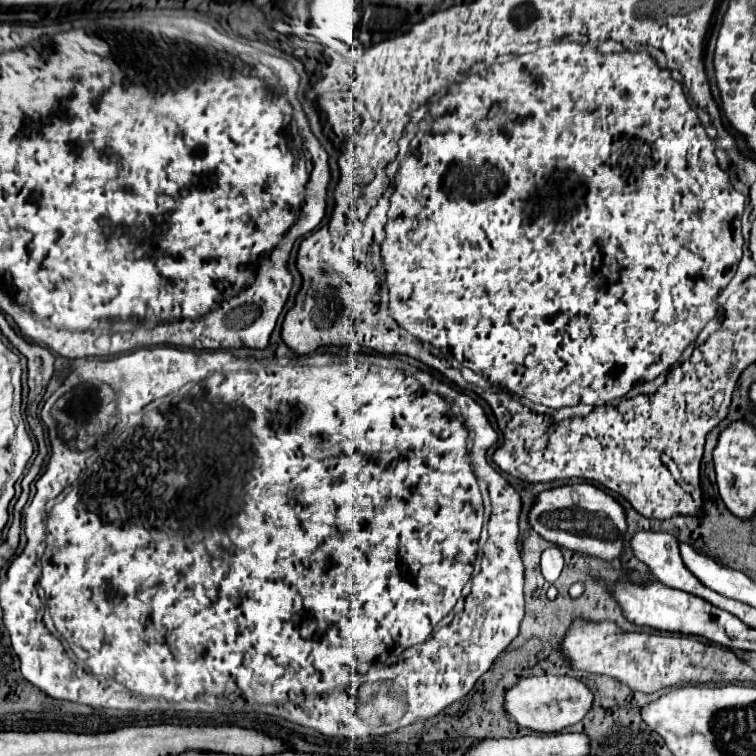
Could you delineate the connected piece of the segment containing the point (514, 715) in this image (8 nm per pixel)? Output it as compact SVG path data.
M542 675L522 679L518 685L506 691L504 695L504 711L508 719L514 719L520 727L538 731L538 733L556 733L568 725L582 721L586 711L592 705L592 693L588 687L566 675Z

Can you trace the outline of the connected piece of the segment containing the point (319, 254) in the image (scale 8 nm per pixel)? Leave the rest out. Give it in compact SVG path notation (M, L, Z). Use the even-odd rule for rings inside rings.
M354 223L355 229L331 229L329 224L322 229L312 231L302 239L298 249L298 271L302 273L302 289L296 295L294 307L286 313L282 325L284 343L300 355L316 351L320 345L348 345L358 335L376 335L376 351L380 353L406 353L408 341L404 341L396 331L382 325L378 319L378 301L380 301L380 285L375 271L371 269L369 246L372 235L362 235L362 224ZM342 247L348 248L348 258L358 262L355 275L350 283L342 283L340 267L342 267ZM312 281L312 283L310 283ZM336 283L336 285L334 285Z

